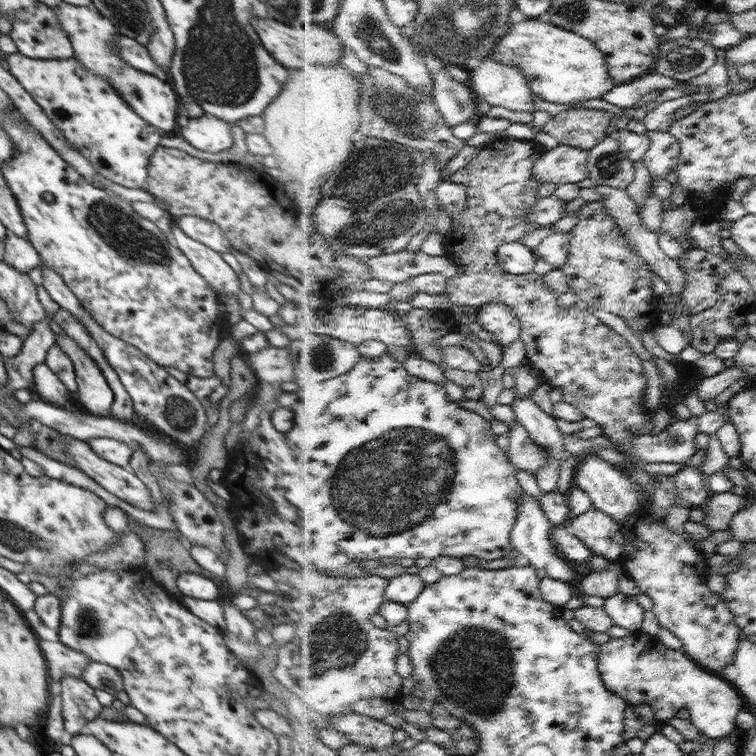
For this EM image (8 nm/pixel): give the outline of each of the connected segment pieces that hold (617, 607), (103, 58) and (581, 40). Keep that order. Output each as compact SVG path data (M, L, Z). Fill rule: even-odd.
M618 593L607 598L604 607L618 626L628 628L632 632L642 630L648 610L637 596Z
M66 2L52 8L60 28L68 35L74 52L72 58L76 59L82 67L86 67L94 75L108 79L108 84L120 94L124 103L128 103L134 112L147 123L158 127L161 131L173 130L181 121L179 110L181 100L172 88L172 85L158 78L156 75L136 70L132 65L126 64L118 55L113 40L120 35L116 33L116 25L98 13L96 7L74 6Z
M547 17L540 19L527 19L511 28L510 34L504 36L496 48L497 60L504 64L511 64L522 68L527 74L532 85L533 92L544 99L562 105L574 105L588 100L605 98L616 86L615 77L611 75L610 65L607 63L607 56L600 50L599 44L592 41L590 37L584 37L570 29L561 28L552 23Z

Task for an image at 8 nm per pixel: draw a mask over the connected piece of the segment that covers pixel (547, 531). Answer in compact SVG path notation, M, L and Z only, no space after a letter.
M526 492L524 499L520 499L519 522L516 525L512 537L515 548L529 559L532 566L536 569L545 569L550 577L561 579L568 583L583 580L585 573L579 574L576 572L576 570L568 564L568 558L564 556L559 549L555 537L552 535L554 526L555 524L550 521L541 502Z

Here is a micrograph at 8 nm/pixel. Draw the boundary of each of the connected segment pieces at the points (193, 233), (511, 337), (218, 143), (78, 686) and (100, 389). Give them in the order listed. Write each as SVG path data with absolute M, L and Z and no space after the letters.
M192 216L174 217L174 220L186 237L201 242L216 252L229 252L232 249L224 232L215 222Z
M493 302L482 307L478 314L484 329L492 332L503 346L520 340L523 325L519 316L505 302Z
M205 114L199 118L185 120L181 127L181 137L198 150L222 152L234 146L236 137L232 135L232 126L233 123Z
M65 676L60 679L62 718L65 731L75 734L88 734L86 723L100 715L103 705L96 698L93 689L81 677Z
M56 332L57 336L57 345L62 347L62 350L65 350L65 353L72 359L72 362L75 364L74 370L76 375L77 382L77 393L78 400L82 403L82 406L90 412L92 415L97 415L100 417L113 416L110 410L112 402L114 402L114 393L112 389L108 386L104 375L100 367L96 364L96 361L90 355L79 346L79 344L70 336L62 332Z

